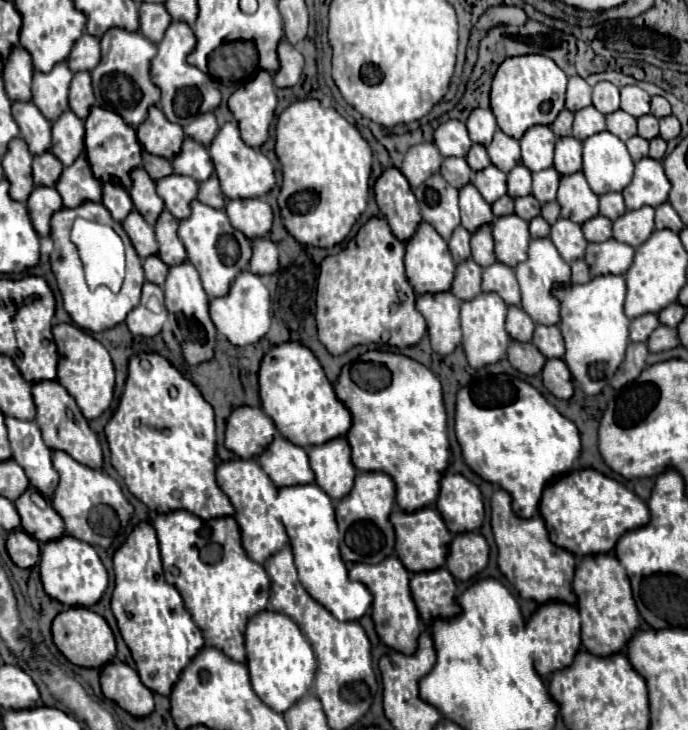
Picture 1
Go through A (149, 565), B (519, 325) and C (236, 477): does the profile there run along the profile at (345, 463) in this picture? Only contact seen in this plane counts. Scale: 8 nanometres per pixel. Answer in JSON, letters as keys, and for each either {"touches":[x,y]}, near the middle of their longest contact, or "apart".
{"A":"apart","B":"apart","C":"apart"}

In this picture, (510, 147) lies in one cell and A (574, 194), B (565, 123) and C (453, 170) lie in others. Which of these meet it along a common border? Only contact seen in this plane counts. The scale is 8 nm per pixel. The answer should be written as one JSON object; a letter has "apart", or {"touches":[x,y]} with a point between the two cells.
{"A":"apart","B":"apart","C":"apart"}

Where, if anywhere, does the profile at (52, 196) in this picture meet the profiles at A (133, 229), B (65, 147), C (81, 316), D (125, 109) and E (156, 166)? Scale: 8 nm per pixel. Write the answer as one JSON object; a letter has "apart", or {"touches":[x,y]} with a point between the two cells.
{"A":"apart","B":"apart","C":{"touches":[51,218]},"D":"apart","E":"apart"}

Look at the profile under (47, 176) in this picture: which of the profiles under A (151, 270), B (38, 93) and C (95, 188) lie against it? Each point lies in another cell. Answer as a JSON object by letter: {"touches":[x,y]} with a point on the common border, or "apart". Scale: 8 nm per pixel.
{"A":"apart","B":"apart","C":{"touches":[58,177]}}

